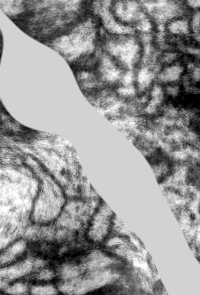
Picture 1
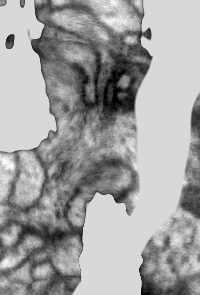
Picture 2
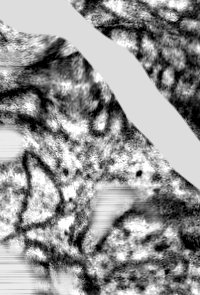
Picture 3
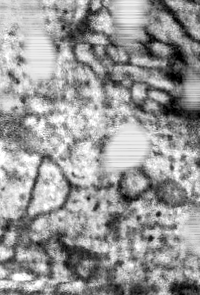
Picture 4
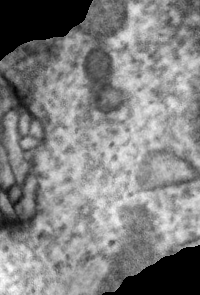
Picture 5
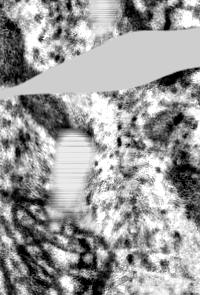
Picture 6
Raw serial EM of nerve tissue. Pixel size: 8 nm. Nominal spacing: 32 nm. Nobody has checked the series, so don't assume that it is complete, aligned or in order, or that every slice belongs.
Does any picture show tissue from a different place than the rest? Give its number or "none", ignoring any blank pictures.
none

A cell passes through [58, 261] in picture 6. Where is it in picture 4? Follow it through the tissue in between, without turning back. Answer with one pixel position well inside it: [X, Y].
[118, 54]

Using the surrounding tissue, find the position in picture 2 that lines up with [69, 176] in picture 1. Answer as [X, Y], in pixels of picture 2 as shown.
[57, 154]

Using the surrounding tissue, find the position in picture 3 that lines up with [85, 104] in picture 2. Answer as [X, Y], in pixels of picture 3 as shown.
[90, 136]

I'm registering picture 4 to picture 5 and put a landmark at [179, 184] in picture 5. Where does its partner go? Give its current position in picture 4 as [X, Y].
[31, 193]

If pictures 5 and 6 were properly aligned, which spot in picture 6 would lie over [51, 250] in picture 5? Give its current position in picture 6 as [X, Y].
[147, 261]

